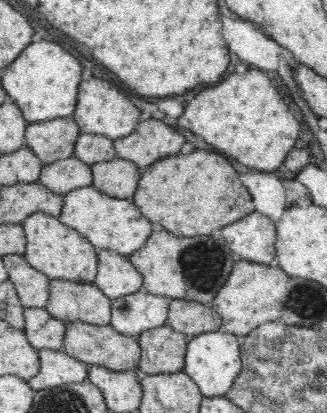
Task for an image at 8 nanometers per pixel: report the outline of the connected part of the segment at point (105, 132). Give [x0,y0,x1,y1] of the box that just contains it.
[73,78,140,141]

